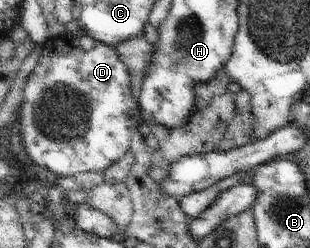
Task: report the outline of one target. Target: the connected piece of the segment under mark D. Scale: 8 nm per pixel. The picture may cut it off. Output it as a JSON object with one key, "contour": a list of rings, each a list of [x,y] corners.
{"contour":[[[68,35],[51,37],[42,45],[39,60],[23,88],[18,125],[30,160],[48,168],[52,179],[85,171],[104,173],[111,164],[124,161],[129,156],[135,128],[141,122],[139,101],[131,94],[131,76],[114,47],[91,40],[89,50],[85,50]]]}

